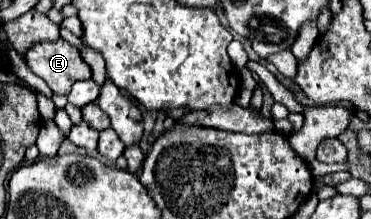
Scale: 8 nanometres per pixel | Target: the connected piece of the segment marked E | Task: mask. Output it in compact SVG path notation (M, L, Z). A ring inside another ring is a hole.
M63 38L55 42L33 44L33 48L29 48L23 58L27 66L39 78L43 78L55 94L67 96L73 82L91 78L91 68L81 60L77 48Z

